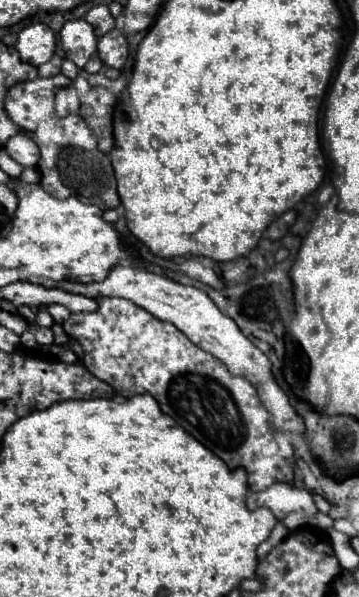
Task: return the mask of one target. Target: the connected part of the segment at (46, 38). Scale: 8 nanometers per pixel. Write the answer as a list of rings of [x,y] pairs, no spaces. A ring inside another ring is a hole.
[[[36,22],[26,26],[20,34],[18,34],[18,42],[16,42],[16,50],[20,52],[22,62],[28,62],[32,66],[40,66],[44,62],[50,60],[56,48],[56,35],[50,26]]]

